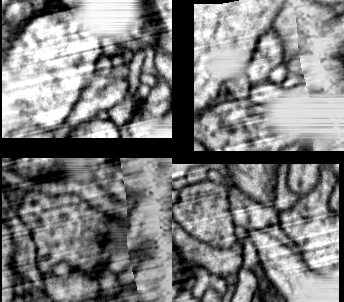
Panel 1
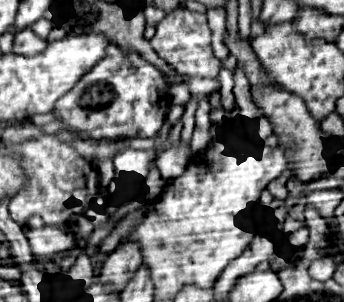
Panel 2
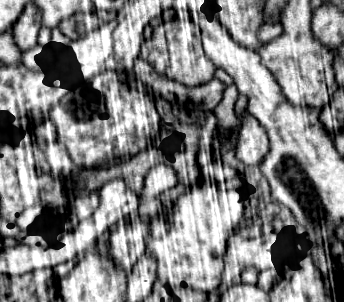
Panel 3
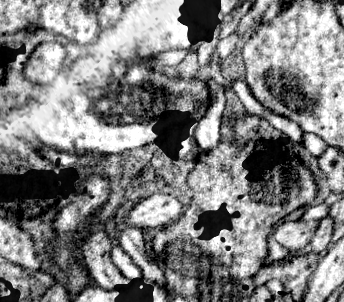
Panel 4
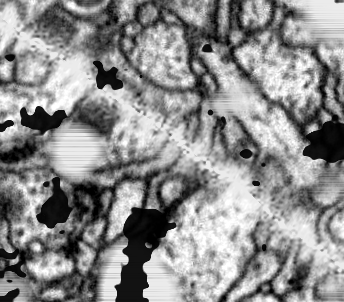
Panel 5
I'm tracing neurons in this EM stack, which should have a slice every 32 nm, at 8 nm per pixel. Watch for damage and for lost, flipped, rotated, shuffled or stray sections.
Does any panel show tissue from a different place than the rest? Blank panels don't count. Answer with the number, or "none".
4

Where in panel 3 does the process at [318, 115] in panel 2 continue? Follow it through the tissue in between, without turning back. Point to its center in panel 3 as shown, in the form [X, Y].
[305, 69]

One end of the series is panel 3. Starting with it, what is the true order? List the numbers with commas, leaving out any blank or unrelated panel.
3, 1, 5, 2

